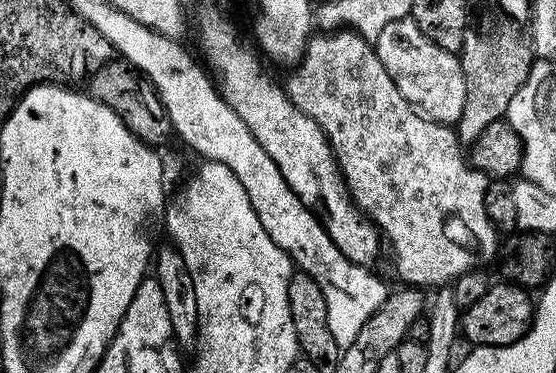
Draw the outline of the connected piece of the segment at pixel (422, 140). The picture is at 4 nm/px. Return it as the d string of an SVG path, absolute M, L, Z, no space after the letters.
M347 27L339 31L324 31L319 35L321 37L316 37L317 35L309 36L308 48L304 50L304 56L300 58L295 68L289 72L293 73L289 75L288 82L283 82L282 88L294 103L294 107L298 107L306 115L310 115L310 119L314 119L314 123L318 123L322 127L322 131L334 151L338 167L342 171L348 193L352 196L352 202L380 230L387 248L388 245L392 248L392 261L396 264L396 273L404 280L401 282L412 287L425 287L424 285L444 287L454 282L464 273L475 270L481 264L479 261L488 261L491 257L493 260L498 253L498 234L490 223L484 206L484 196L488 190L490 179L482 171L472 168L466 160L465 150L461 146L455 128L432 121L404 98L402 91L398 91L398 87L394 87L394 79L390 79L390 75L386 75L386 67L382 67L373 42L369 38L361 37L360 34L352 32Z

